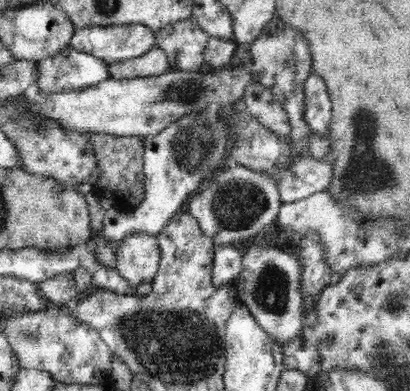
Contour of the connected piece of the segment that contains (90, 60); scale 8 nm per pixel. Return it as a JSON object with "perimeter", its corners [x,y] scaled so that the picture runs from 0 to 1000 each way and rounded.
{"perimeter":[[[173,120],[156,123],[144,138],[93,164],[98,164],[100,194],[85,225],[107,233],[202,228],[276,199],[268,164],[237,143],[188,133]]]}

